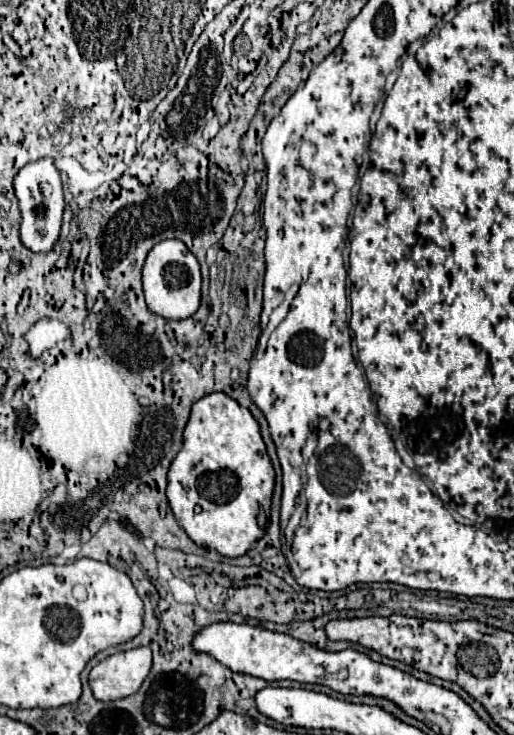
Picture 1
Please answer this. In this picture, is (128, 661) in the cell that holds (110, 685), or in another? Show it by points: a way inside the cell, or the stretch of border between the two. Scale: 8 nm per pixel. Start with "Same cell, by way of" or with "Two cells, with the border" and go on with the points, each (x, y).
Same cell, by way of (120, 673)

